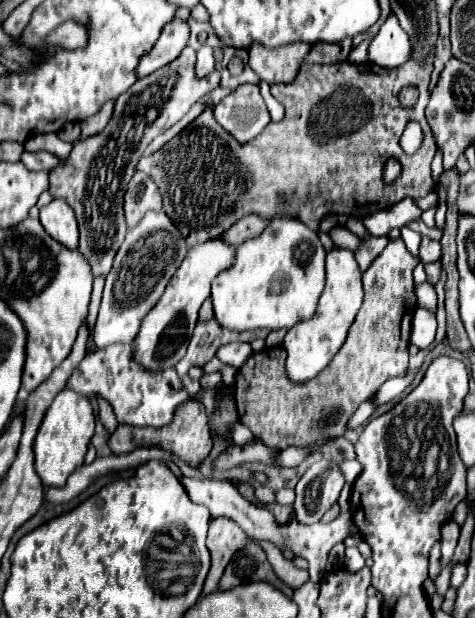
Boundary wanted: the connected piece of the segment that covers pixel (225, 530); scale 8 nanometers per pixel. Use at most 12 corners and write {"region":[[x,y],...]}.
{"region":[[210,520],[212,558],[204,594],[218,588],[226,564],[248,536],[232,520]]}

